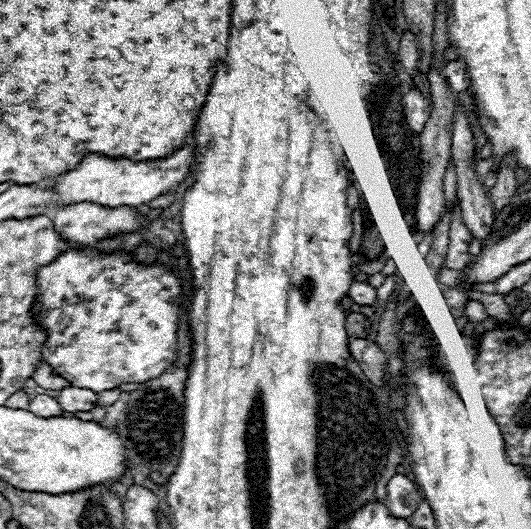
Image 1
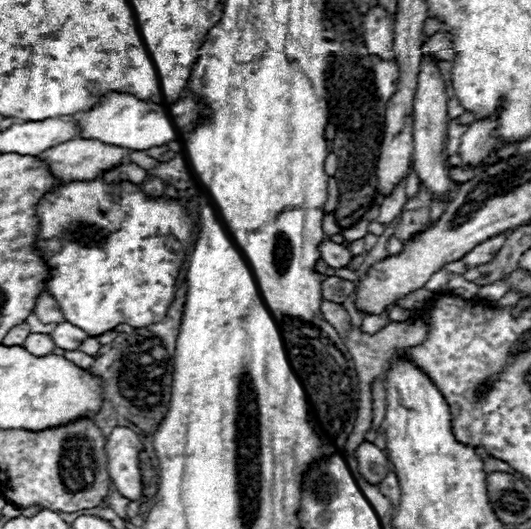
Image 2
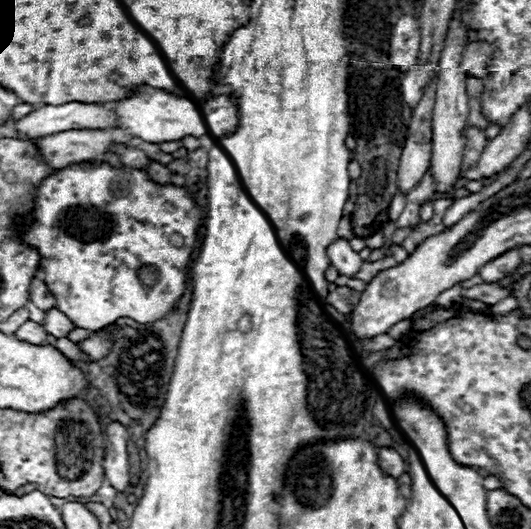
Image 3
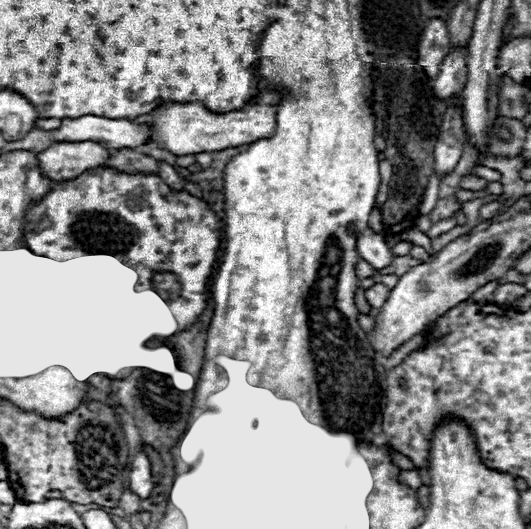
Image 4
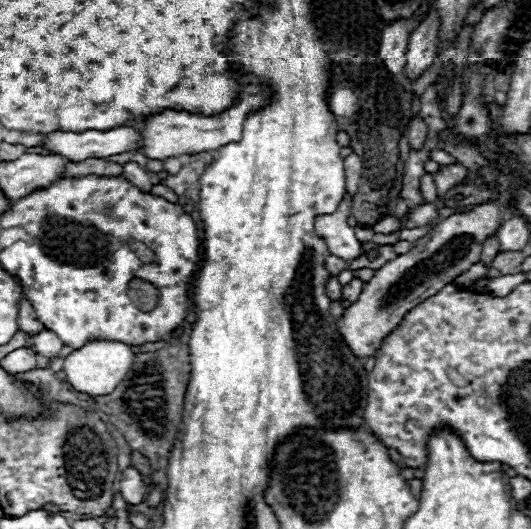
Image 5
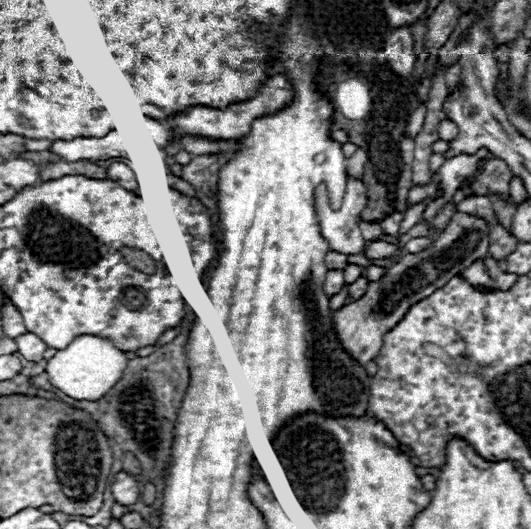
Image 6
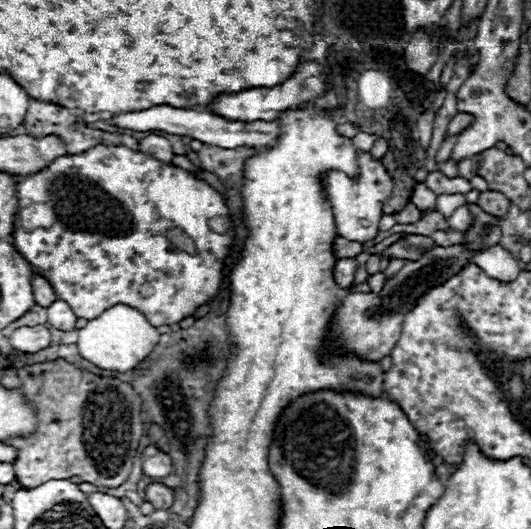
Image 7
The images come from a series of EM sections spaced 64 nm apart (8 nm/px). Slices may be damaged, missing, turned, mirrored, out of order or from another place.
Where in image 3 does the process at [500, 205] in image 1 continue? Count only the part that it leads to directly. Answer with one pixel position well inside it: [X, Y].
[508, 145]

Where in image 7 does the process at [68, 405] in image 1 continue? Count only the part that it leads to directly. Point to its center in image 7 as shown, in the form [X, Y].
[61, 317]

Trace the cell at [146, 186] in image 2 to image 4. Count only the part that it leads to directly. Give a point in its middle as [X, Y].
[167, 173]

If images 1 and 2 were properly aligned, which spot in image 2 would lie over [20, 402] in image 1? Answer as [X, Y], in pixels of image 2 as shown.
[20, 337]

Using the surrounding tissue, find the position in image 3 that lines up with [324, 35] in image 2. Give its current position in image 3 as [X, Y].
[352, 43]

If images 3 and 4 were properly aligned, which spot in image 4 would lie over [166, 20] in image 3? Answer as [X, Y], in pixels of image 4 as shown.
[201, 18]

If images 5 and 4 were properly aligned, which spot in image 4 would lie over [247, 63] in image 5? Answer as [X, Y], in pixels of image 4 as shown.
[284, 61]

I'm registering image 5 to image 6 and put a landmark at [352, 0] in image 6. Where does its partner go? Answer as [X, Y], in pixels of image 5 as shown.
[344, 4]

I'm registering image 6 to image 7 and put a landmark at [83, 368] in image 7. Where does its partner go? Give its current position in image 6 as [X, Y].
[50, 395]

